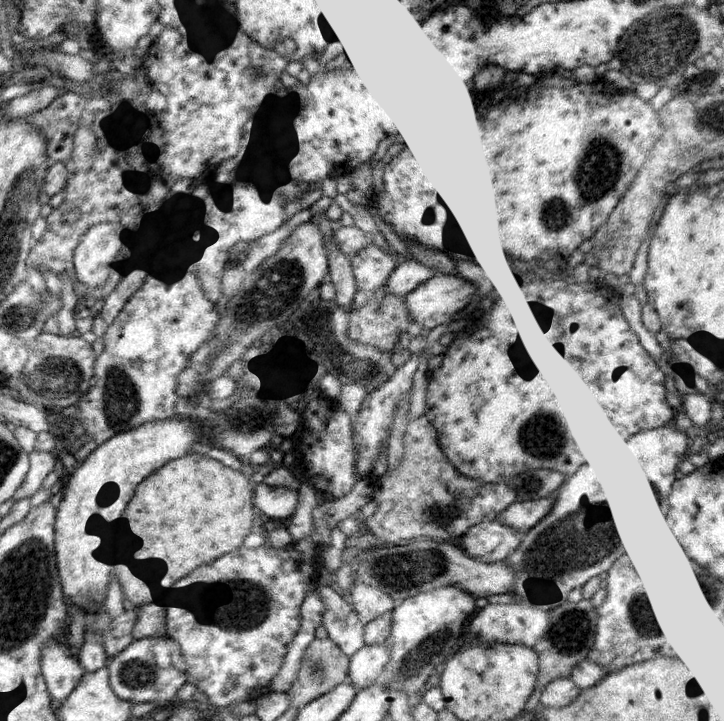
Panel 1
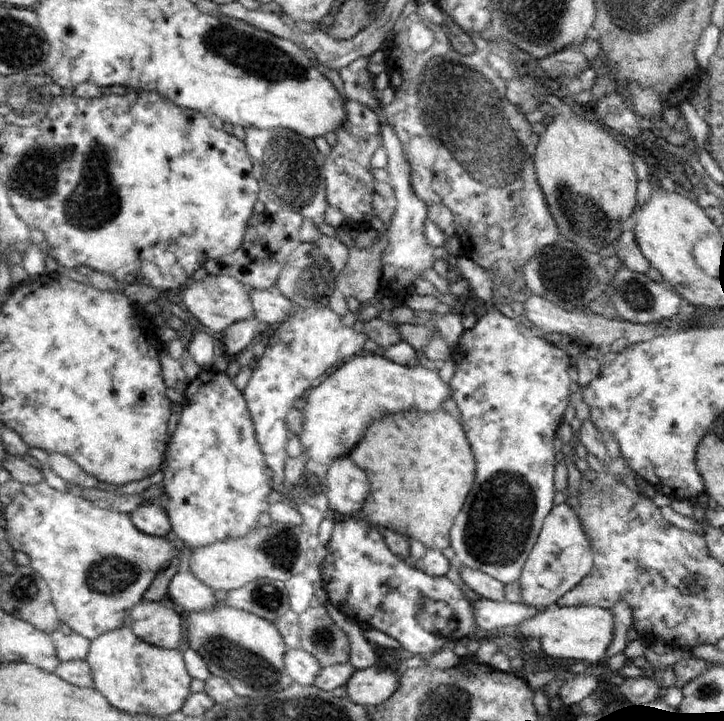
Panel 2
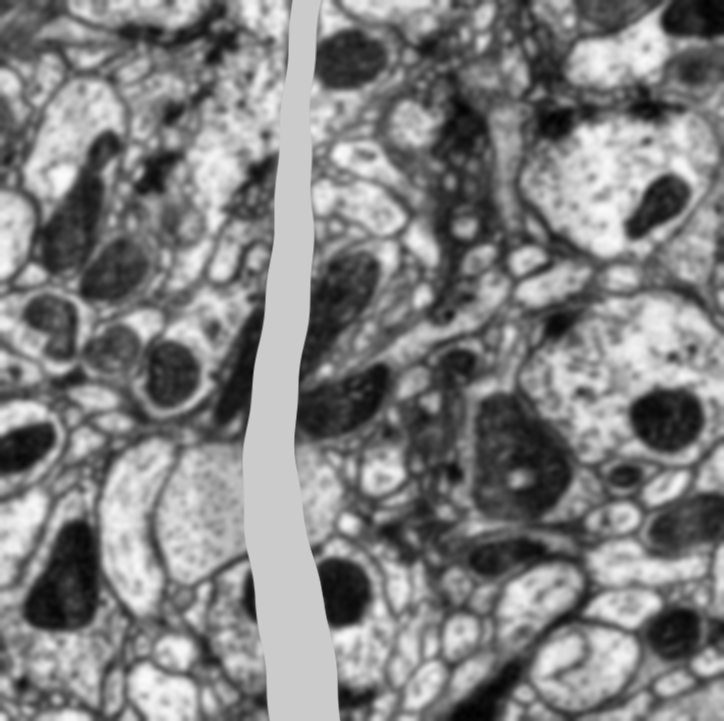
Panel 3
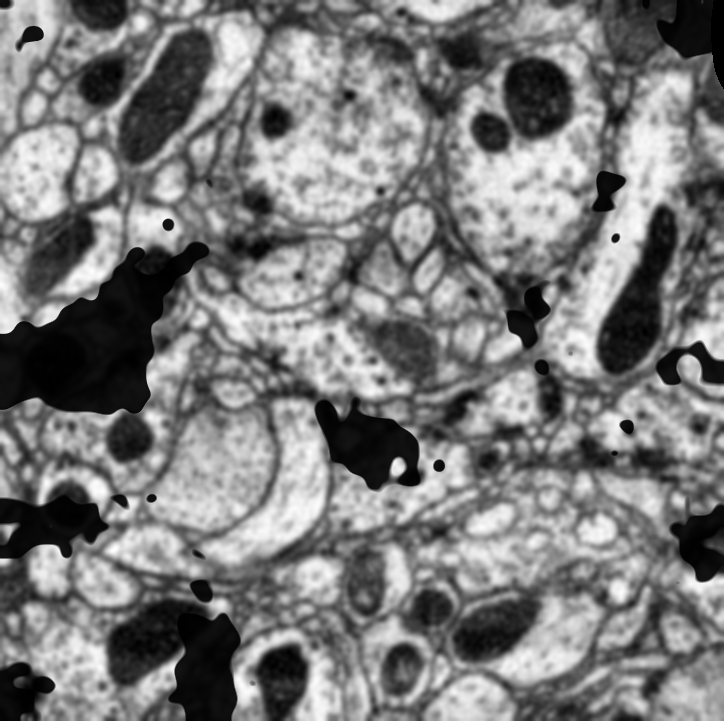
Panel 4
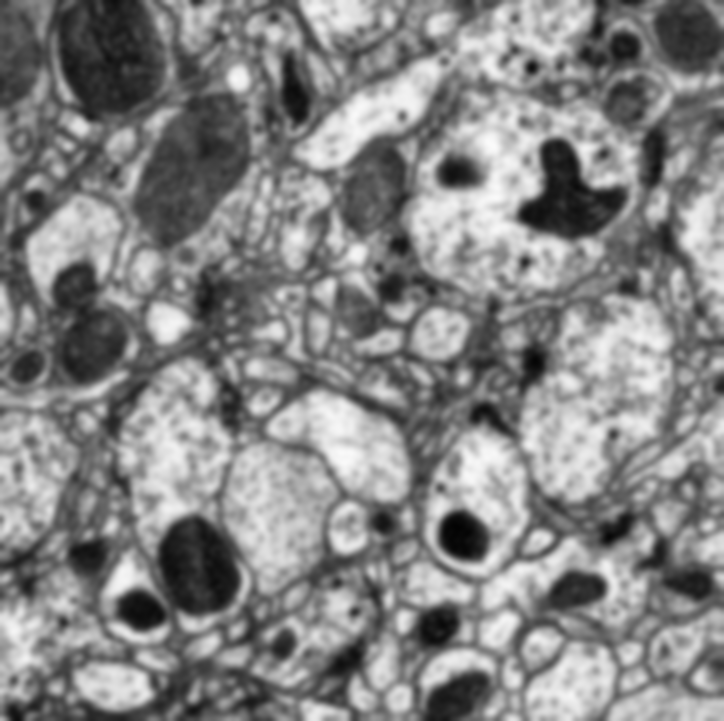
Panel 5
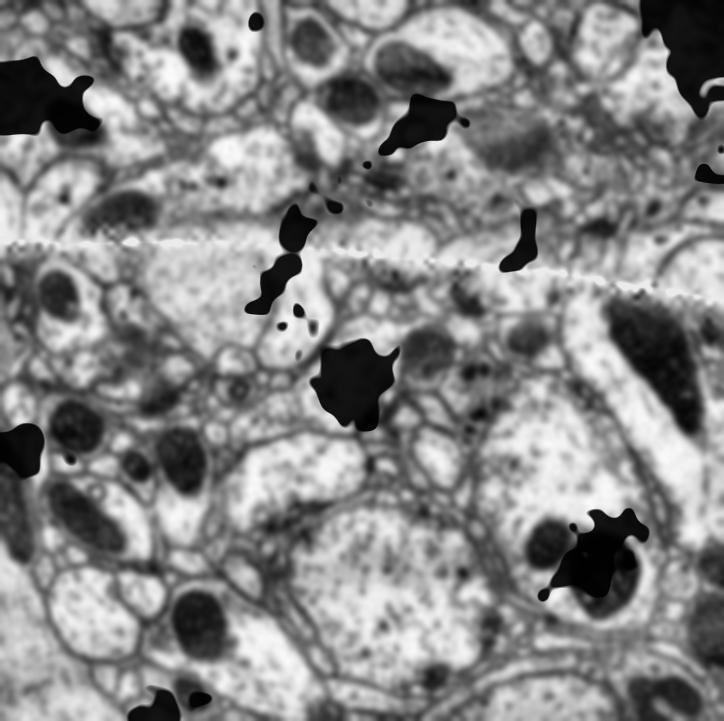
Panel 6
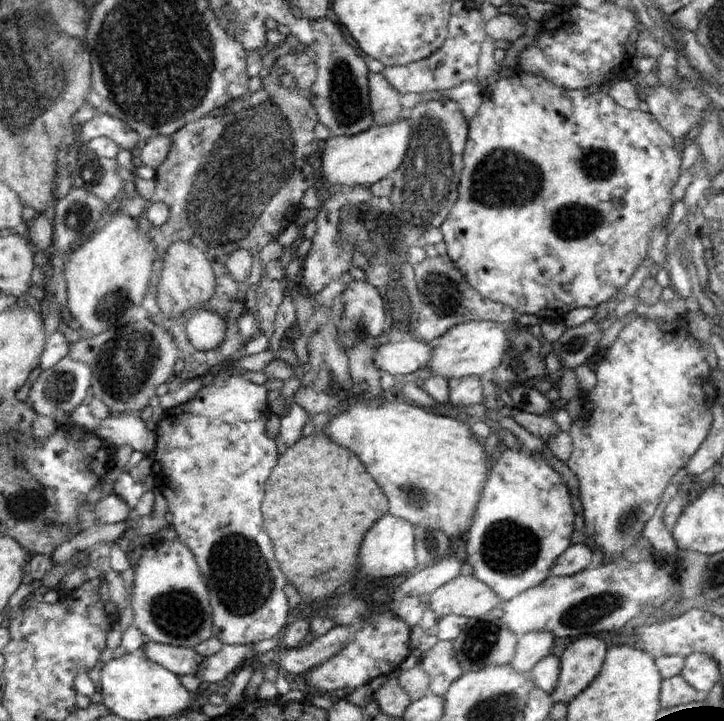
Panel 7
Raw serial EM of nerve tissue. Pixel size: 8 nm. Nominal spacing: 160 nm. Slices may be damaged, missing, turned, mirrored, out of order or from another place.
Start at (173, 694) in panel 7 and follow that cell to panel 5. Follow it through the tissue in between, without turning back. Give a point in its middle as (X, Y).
(113, 687)

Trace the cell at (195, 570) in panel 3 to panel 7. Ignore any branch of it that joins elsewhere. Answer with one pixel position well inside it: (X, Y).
(320, 500)

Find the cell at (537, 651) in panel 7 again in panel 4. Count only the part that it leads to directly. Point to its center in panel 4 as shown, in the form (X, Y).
(169, 184)

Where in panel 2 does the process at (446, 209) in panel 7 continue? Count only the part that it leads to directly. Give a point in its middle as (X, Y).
(287, 167)

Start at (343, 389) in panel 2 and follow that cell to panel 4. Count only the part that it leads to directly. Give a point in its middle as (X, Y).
(297, 500)

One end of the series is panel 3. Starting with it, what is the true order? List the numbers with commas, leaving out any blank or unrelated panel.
3, 1, 4, 6, 2, 5, 7

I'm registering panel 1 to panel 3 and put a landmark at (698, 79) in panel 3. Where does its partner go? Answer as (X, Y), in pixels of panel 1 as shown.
(658, 56)

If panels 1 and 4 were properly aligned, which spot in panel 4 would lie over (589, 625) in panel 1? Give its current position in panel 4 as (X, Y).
(95, 68)

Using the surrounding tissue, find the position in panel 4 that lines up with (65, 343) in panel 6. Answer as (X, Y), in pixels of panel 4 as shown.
(63, 443)

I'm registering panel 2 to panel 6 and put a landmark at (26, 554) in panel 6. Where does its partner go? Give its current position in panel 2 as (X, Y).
(216, 718)

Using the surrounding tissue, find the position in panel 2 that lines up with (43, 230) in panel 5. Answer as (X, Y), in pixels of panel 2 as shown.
(616, 171)

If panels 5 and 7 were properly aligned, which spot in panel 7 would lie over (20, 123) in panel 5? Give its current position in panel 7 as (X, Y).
(63, 126)

